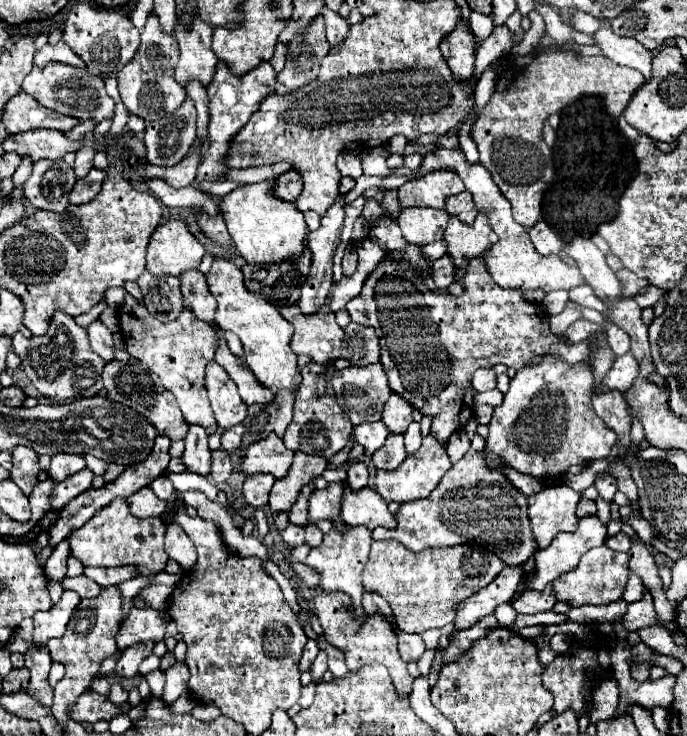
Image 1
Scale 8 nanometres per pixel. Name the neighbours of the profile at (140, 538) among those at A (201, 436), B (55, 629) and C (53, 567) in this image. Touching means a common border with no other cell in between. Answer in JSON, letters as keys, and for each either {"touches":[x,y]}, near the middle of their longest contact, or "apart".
{"A":"apart","B":"apart","C":{"touches":[70,545]}}

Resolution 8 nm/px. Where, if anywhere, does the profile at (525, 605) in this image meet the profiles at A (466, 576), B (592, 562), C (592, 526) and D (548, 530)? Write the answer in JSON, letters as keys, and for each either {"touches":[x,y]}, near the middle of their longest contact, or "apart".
{"A":"apart","B":{"touches":[554,591]},"C":{"touches":[540,589]},"D":"apart"}

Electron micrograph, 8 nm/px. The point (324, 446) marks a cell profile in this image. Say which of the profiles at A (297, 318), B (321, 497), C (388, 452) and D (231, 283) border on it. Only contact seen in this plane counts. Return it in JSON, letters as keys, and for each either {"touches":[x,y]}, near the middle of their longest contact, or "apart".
{"A":{"touches":[320,363]},"B":"apart","C":"apart","D":{"touches":[300,379]}}

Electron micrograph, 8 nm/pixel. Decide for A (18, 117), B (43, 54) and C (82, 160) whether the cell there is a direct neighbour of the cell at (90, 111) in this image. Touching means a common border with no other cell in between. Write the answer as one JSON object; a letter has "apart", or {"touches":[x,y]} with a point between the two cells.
{"A":{"touches":[50,108]},"B":{"touches":[61,63]},"C":"apart"}

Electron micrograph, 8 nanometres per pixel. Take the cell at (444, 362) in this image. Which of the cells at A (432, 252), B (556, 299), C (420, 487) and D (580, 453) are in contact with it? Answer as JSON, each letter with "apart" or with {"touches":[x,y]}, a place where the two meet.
{"A":{"touches":[425,255]},"B":{"touches":[544,309]},"C":{"touches":[438,439]},"D":{"touches":[555,355]}}

